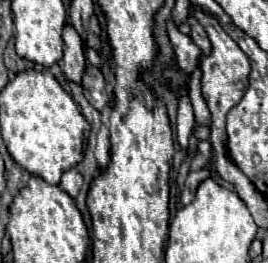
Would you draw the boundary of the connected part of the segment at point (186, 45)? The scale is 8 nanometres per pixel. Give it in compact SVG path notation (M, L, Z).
M168 19L168 37L170 37L170 43L174 47L174 53L176 53L176 61L178 65L186 71L186 73L192 73L202 51L198 51L198 47L192 43L192 39L188 35L182 35L178 31L178 27L174 27L174 21Z

